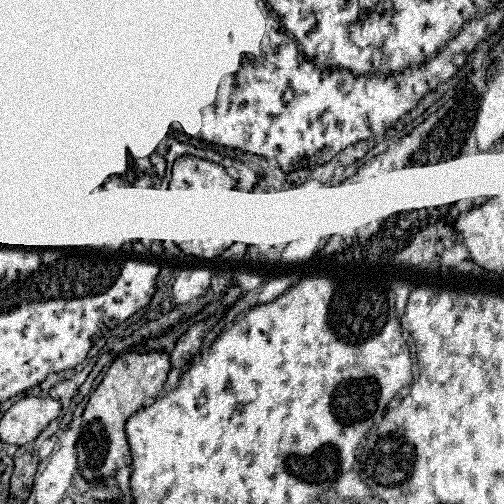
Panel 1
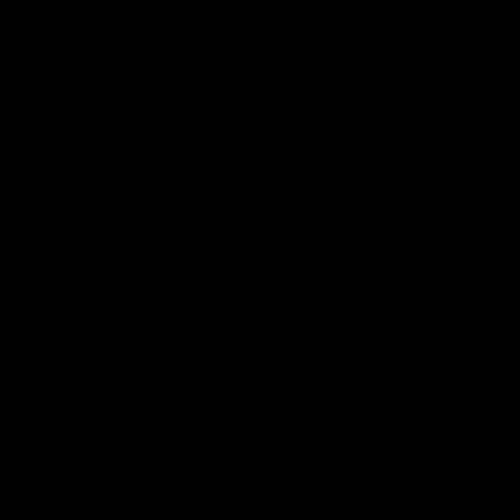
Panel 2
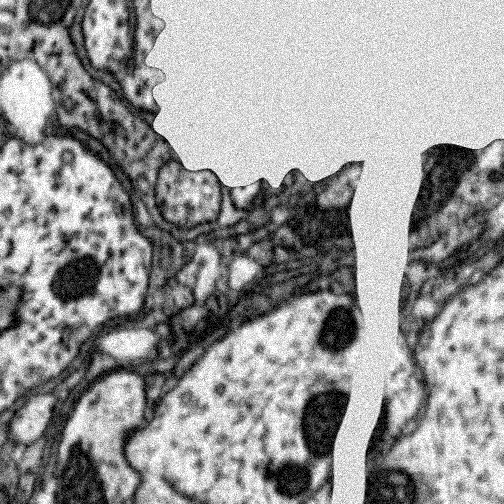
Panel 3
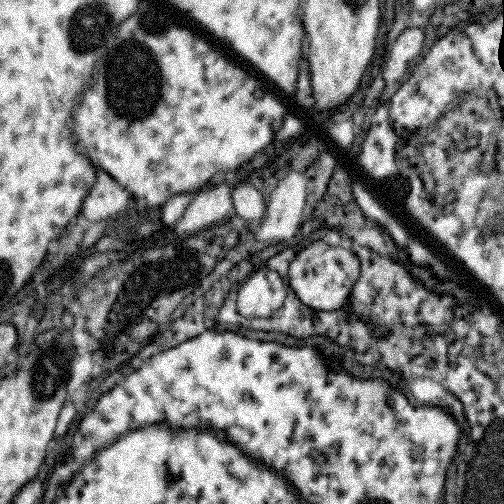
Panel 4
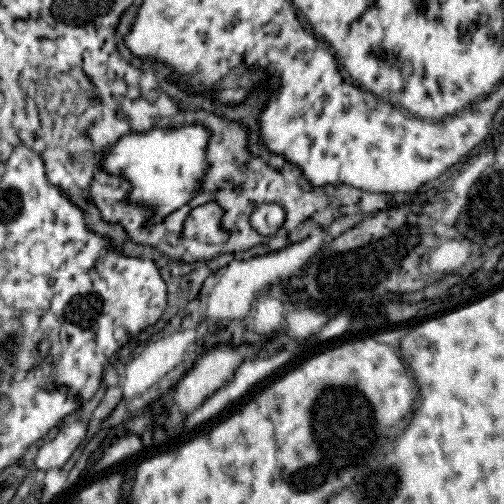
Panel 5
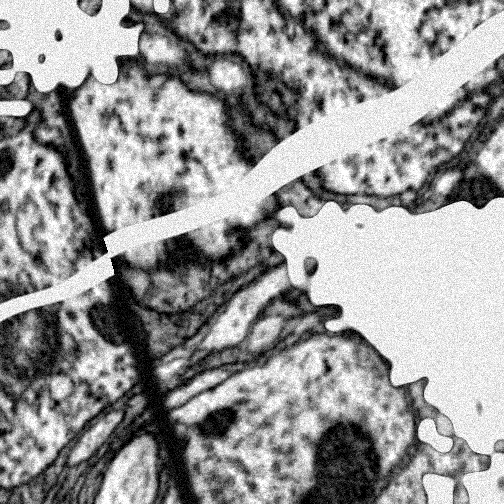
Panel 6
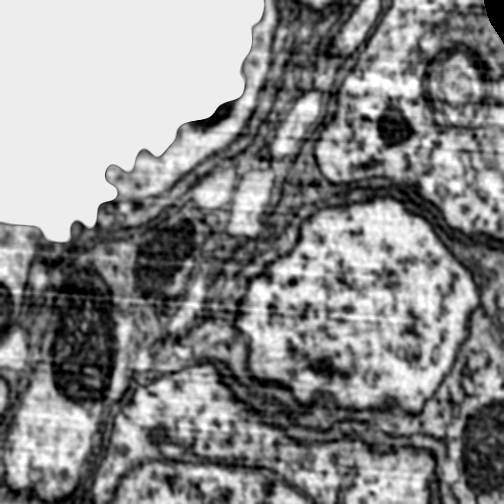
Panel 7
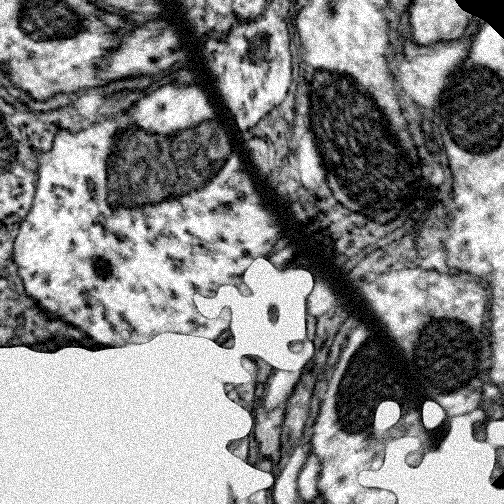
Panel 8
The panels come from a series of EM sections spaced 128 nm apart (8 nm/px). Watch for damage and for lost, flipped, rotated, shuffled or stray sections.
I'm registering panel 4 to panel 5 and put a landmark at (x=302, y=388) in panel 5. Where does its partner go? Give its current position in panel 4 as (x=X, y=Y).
(x=172, y=98)

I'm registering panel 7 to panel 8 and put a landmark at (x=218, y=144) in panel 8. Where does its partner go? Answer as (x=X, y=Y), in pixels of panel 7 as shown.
(x=268, y=365)

